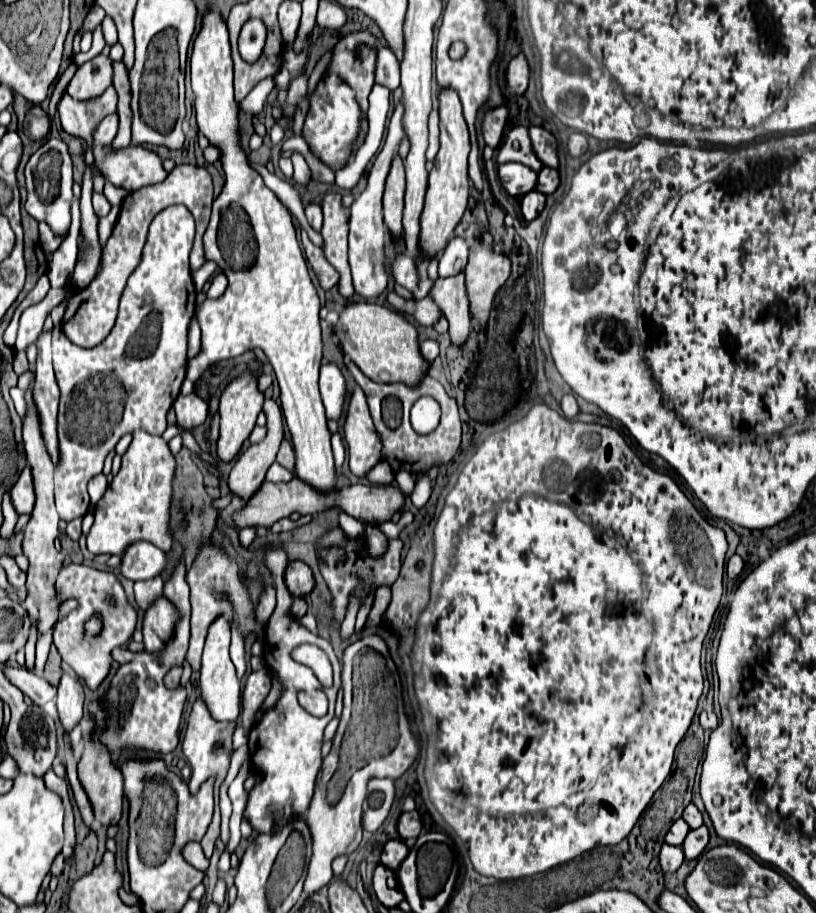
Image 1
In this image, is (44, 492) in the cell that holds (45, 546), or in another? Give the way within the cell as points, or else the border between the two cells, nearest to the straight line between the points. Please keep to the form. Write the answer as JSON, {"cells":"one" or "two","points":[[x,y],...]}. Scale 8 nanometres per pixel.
{"cells":"one","points":[[42,519]]}

